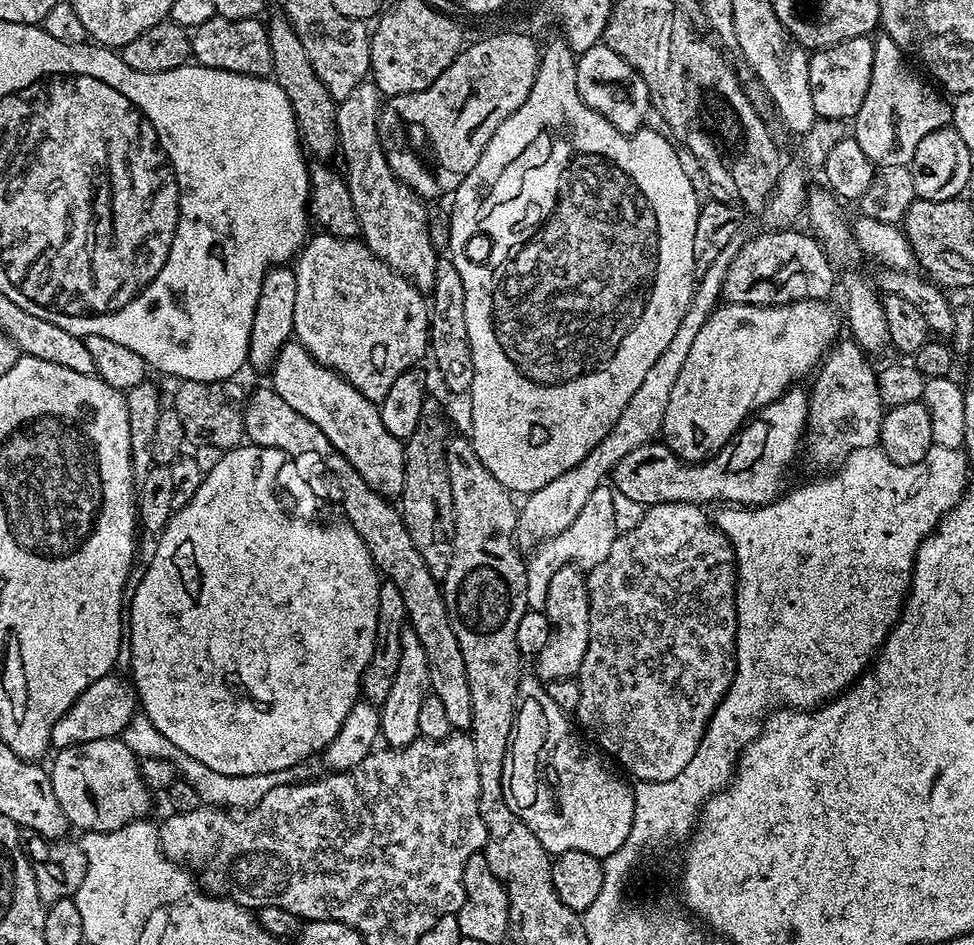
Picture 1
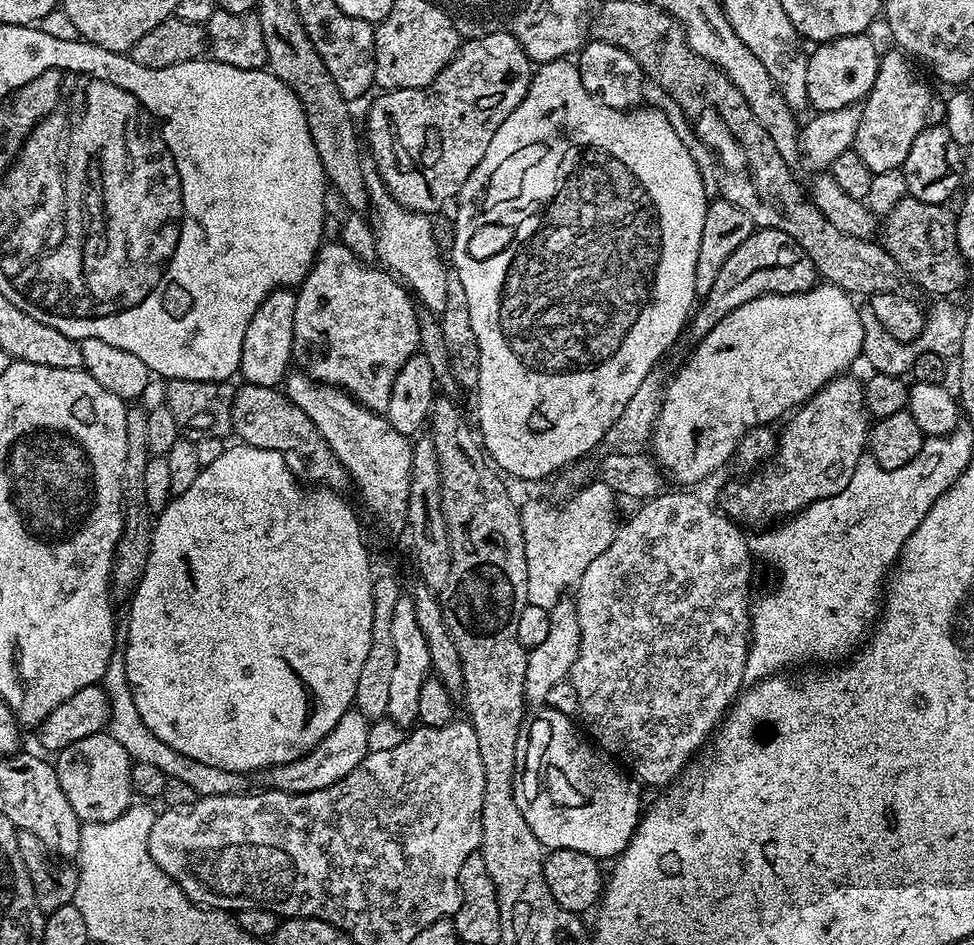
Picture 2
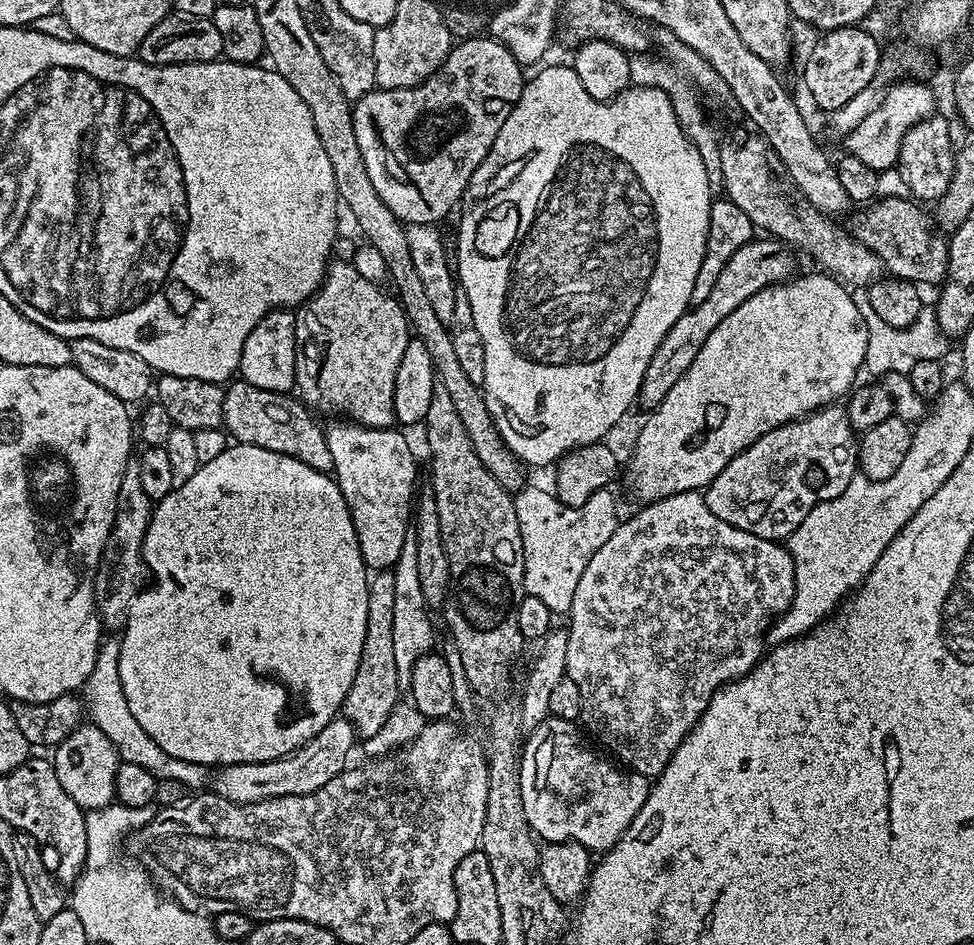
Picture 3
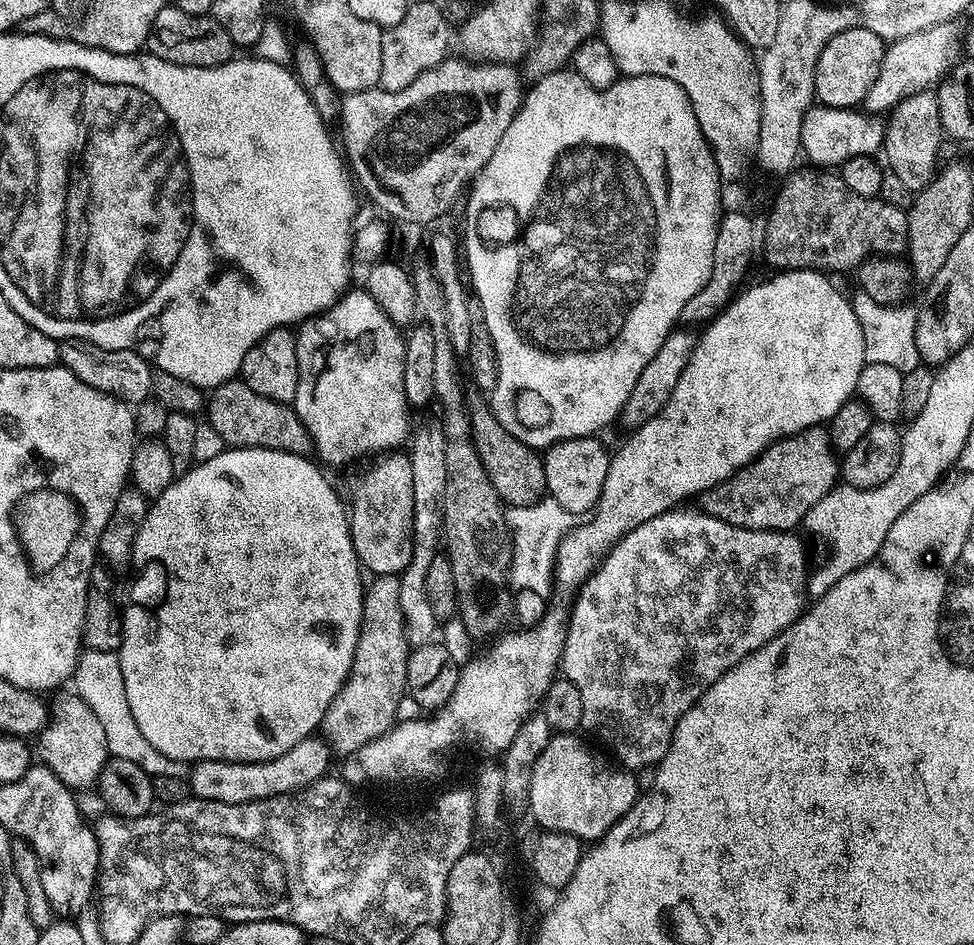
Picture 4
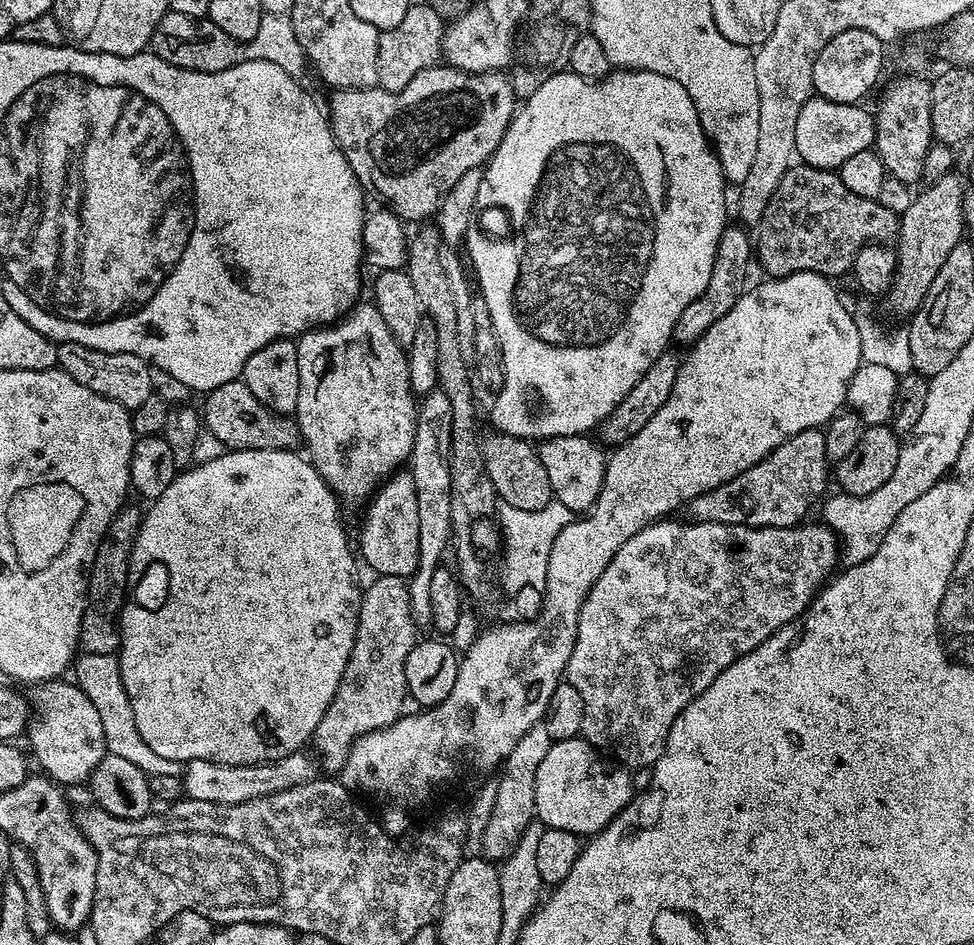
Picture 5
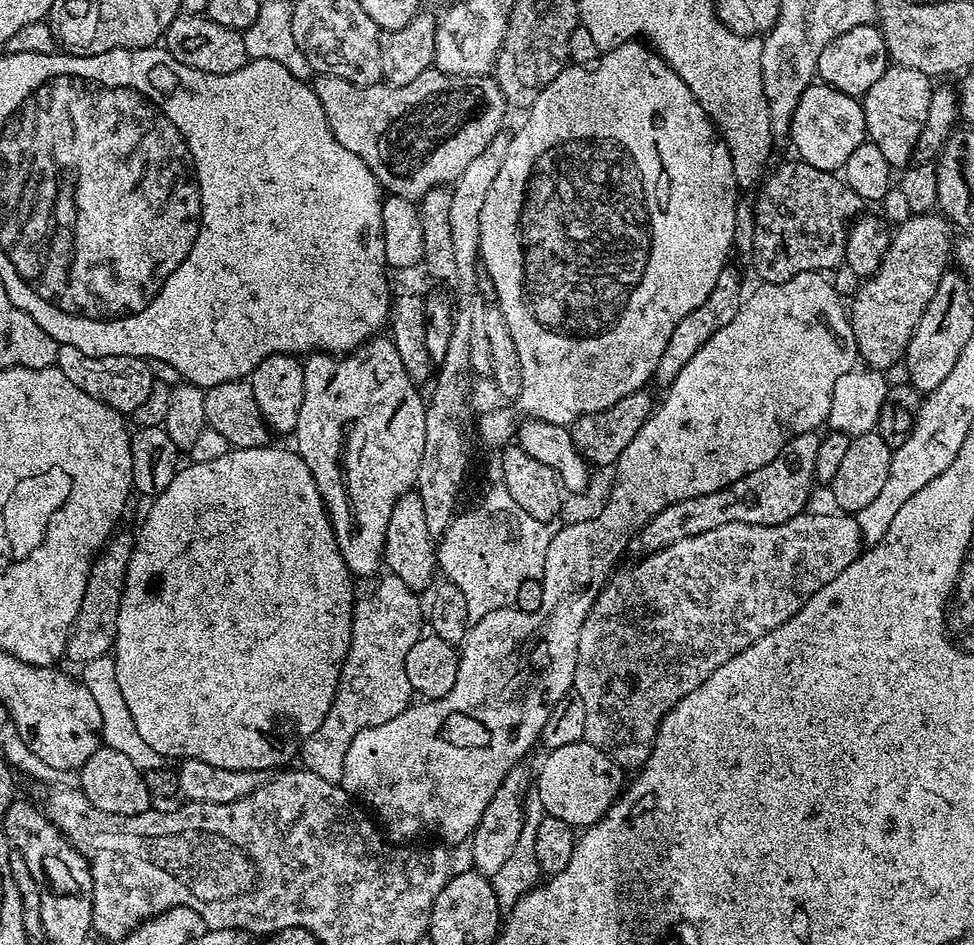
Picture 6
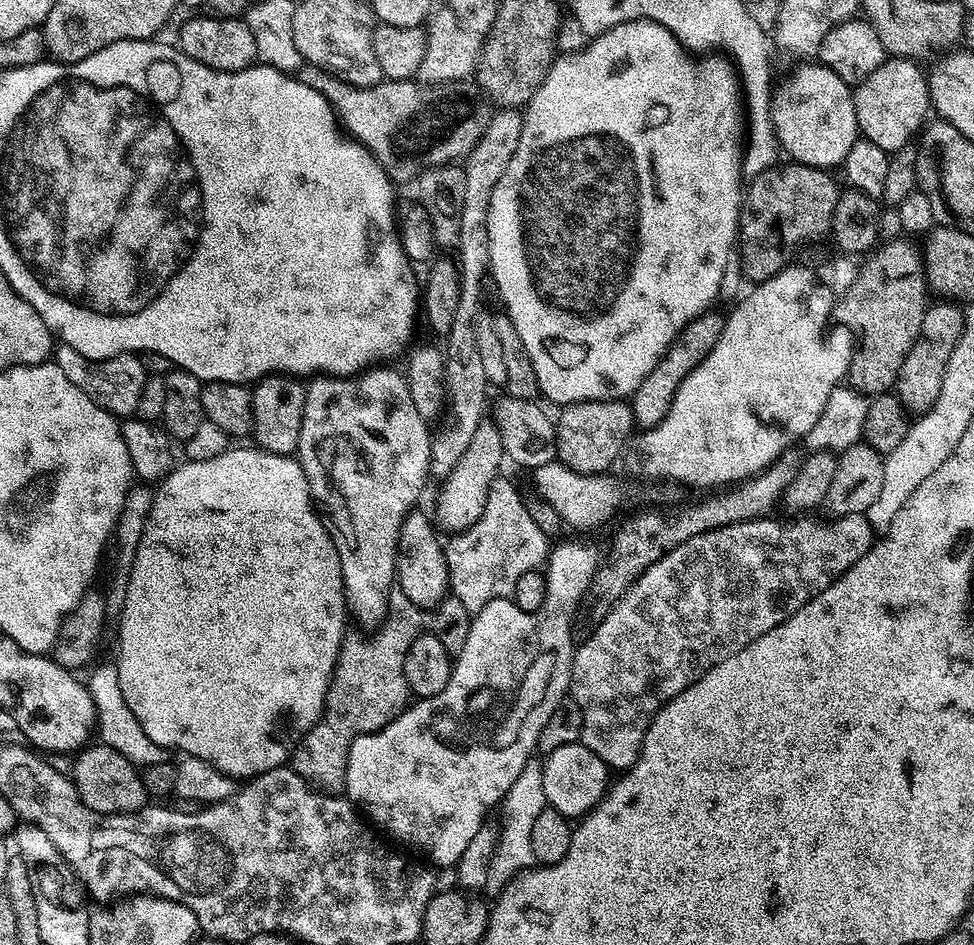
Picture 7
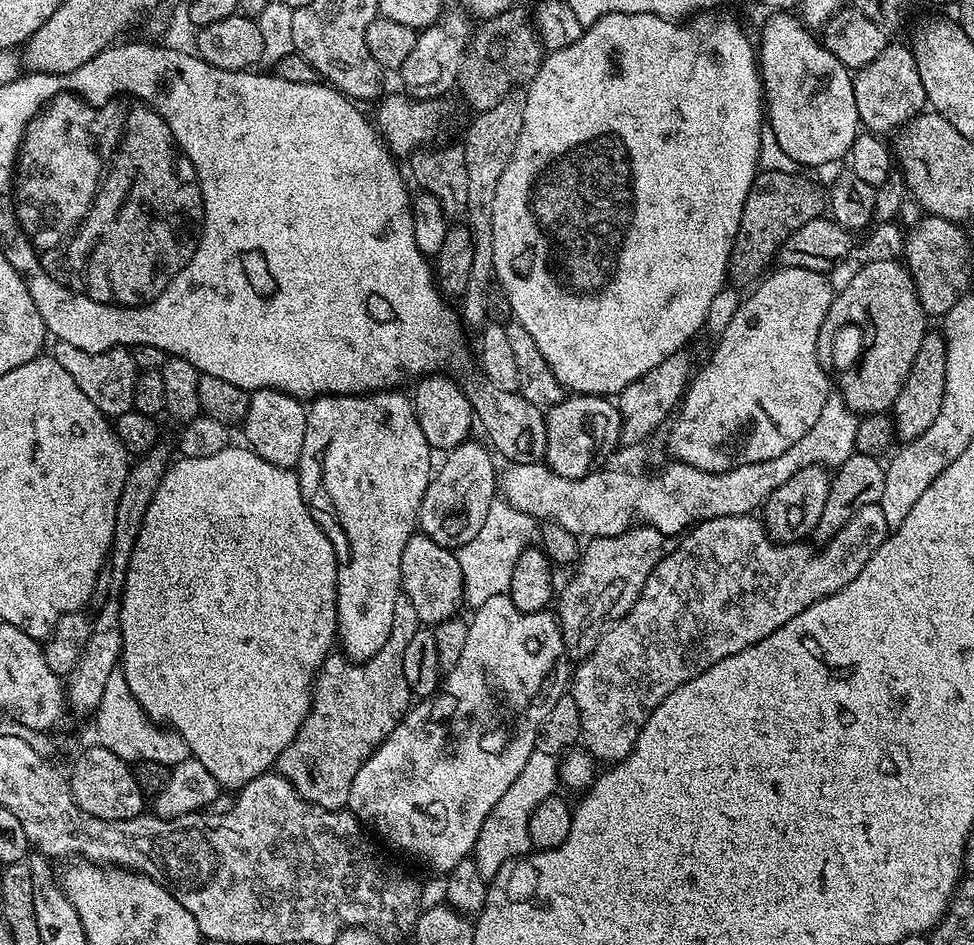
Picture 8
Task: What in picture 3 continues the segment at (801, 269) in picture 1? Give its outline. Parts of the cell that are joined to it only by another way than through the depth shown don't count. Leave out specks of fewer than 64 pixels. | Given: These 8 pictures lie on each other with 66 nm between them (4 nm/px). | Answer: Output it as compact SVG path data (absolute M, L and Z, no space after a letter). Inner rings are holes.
M754 238L746 246L742 246L742 250L734 253L730 262L726 262L726 266L722 266L722 274L718 274L718 282L714 282L714 290L710 290L710 295L705 301L692 304L688 311L682 314L682 318L678 318L678 322L674 322L674 326L670 326L670 330L666 330L666 338L662 338L662 342L658 342L658 350L654 350L654 358L650 358L650 366L646 366L646 374L642 378L638 397L639 407L651 410L660 405L662 398L666 398L666 394L670 394L670 389L678 382L678 378L682 378L682 374L686 374L686 370L690 370L690 362L694 362L694 358L698 358L698 350L702 350L702 342L706 342L706 338L710 338L710 334L716 329L718 322L722 322L722 318L726 318L726 314L734 314L734 310L738 310L738 306L742 306L742 302L746 302L746 298L754 298L754 294L758 294L763 288L772 288L776 284L783 284L793 279L798 272L795 255L797 256L797 253L789 245L775 238Z

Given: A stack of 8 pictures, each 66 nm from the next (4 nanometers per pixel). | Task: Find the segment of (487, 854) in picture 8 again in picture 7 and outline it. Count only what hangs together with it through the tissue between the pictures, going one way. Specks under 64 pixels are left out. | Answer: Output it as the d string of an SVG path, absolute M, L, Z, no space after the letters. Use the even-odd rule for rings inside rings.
M536 760L529 761L523 768L522 774L518 776L517 781L504 796L500 808L504 812L500 818L500 841L496 843L495 854L488 862L487 878L483 887L485 893L490 893L490 896L499 895L513 877L535 865L530 835L535 819L547 807L545 791L542 790L542 774L543 765Z

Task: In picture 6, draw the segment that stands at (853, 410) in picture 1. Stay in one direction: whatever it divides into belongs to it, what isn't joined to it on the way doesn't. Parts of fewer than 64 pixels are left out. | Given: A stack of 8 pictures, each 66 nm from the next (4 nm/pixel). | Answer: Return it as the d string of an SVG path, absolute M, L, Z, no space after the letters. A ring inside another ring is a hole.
M816 432L791 436L786 446L782 446L778 458L774 458L774 462L766 462L766 466L759 470L754 470L754 474L746 474L746 478L738 478L738 482L722 490L714 490L714 494L682 498L666 506L666 510L650 518L650 522L646 522L646 526L640 529L638 538L633 539L630 545L631 551L641 551L644 554L657 552L682 538L694 538L694 534L718 530L718 526L774 526L794 518L809 507L808 495L812 492L812 484L817 483L814 461L818 459L819 445L820 436Z

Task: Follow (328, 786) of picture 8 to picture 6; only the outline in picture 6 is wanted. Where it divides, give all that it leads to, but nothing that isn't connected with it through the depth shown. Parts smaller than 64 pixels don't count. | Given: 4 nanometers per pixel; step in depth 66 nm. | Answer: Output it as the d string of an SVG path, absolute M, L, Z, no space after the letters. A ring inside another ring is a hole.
M384 574L376 582L372 593L361 600L359 597L352 609L352 641L340 671L334 702L322 726L306 738L298 753L303 767L335 785L343 781L346 750L350 750L354 734L382 726L382 722L390 722L390 718L398 718L398 714L407 710L414 700L412 686L406 676L406 654L421 638L426 612L422 604L420 608L421 597L406 586L402 578Z

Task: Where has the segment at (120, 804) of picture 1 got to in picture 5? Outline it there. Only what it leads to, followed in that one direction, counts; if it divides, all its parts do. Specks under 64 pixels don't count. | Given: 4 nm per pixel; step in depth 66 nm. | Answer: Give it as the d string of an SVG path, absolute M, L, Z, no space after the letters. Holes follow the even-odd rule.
M64 678L46 680L35 689L36 697L30 700L35 716L26 729L26 737L32 743L34 760L36 755L37 762L44 767L41 768L43 775L61 786L83 785L106 755L102 722L98 719L98 710L94 710L94 702L86 698L77 684L66 681Z

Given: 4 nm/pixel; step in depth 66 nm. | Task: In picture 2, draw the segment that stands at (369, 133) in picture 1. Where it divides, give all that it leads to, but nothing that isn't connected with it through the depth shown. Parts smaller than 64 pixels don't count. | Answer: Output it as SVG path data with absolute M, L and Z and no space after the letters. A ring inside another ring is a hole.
M374 170L365 171L364 177L379 263L403 281L409 293L418 301L419 307L437 314L446 310L446 282L450 268L445 257L444 260L440 257L440 248L436 245L436 232L428 221L431 219L425 213L411 212L409 208L399 204Z

